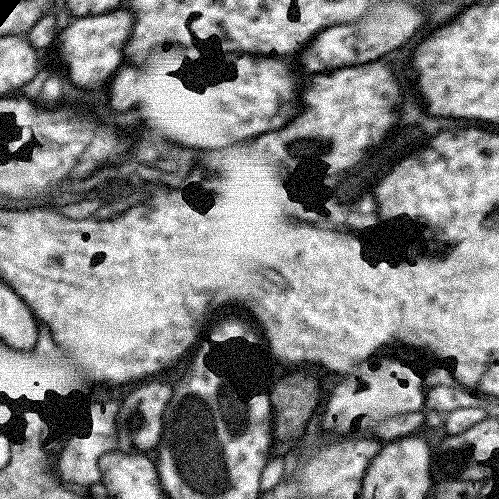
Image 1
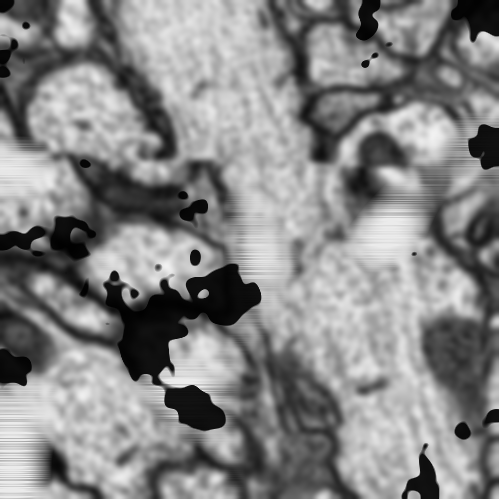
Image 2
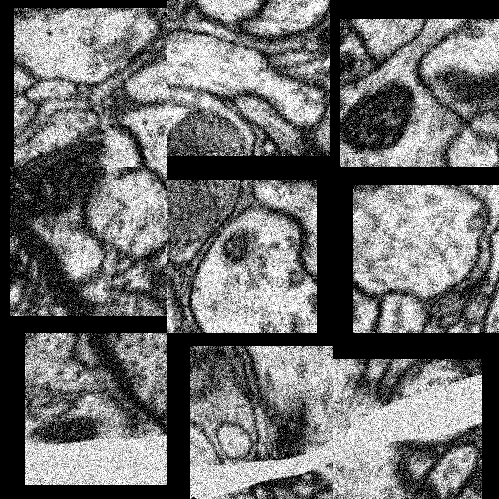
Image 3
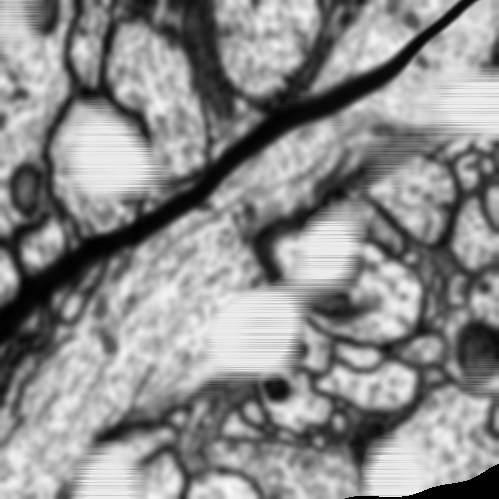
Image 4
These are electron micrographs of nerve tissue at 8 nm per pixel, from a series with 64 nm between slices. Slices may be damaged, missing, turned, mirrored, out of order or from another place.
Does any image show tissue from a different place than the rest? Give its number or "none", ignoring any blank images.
3

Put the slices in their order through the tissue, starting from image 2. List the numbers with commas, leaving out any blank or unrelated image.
2, 4, 1

